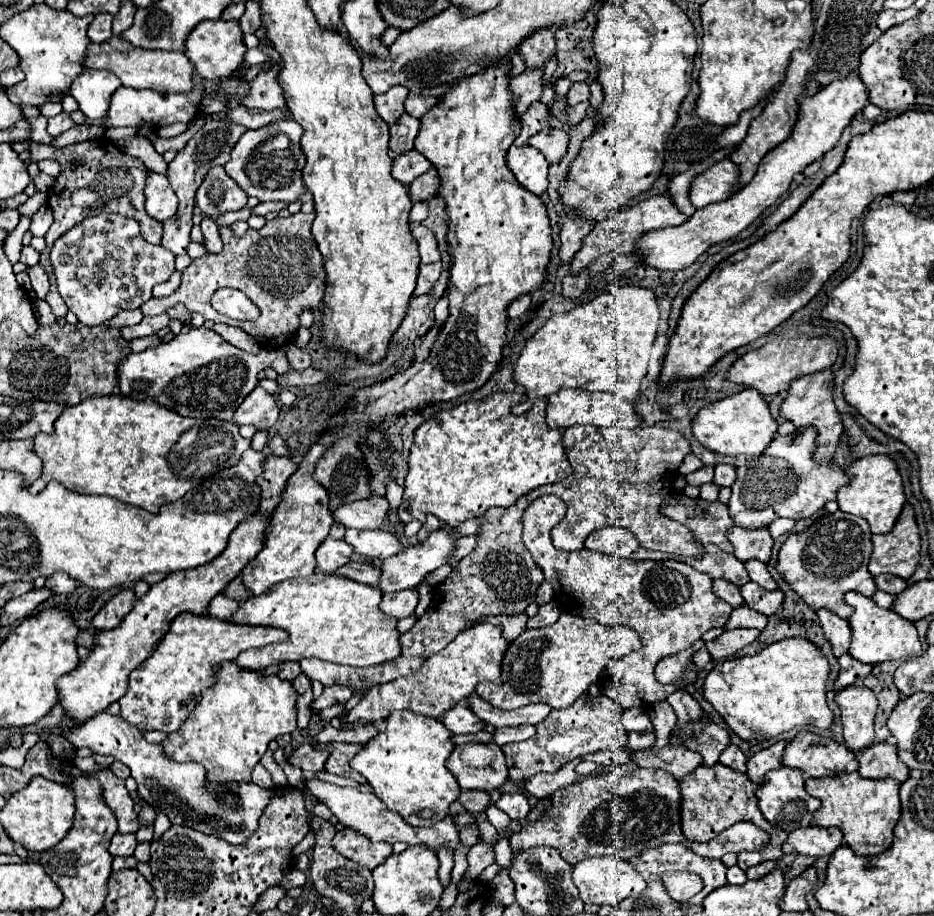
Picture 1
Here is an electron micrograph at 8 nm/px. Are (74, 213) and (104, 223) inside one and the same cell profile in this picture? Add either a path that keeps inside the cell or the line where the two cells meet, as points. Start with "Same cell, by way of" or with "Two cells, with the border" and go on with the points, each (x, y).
Two cells, with the border (67, 232), (70, 229), (72, 229), (72, 227), (79, 225), (84, 219), (99, 215), (100, 213), (117, 213), (118, 215), (122, 215), (123, 217)

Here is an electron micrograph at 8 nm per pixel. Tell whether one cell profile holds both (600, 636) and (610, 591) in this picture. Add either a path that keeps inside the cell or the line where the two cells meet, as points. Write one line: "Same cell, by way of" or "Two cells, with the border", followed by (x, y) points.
Two cells, with the border (565, 612), (592, 619), (592, 621), (597, 621), (600, 625), (628, 626), (636, 631), (636, 633), (639, 633), (640, 641)

